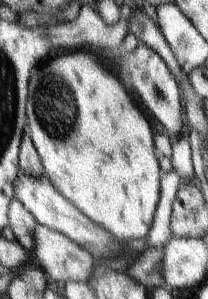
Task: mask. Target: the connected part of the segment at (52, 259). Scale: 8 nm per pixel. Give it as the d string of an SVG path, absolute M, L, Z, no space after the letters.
M35 225L32 259L54 281L87 282L95 261L87 249L44 225Z

